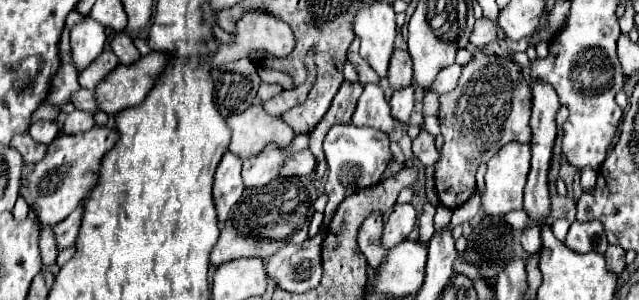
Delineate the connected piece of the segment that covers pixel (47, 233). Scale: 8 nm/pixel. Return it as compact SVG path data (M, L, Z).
M43 226L43 230L41 230L41 238L39 238L39 248L41 248L43 264L45 264L45 266L53 266L55 260L57 260L57 254L59 254L59 248L57 248L57 242L55 242L53 228Z

